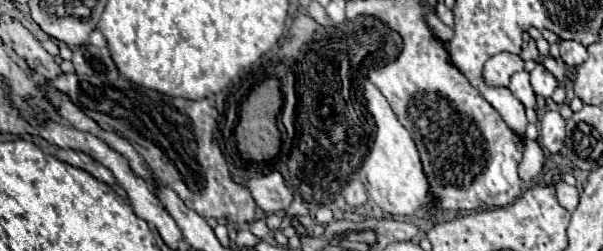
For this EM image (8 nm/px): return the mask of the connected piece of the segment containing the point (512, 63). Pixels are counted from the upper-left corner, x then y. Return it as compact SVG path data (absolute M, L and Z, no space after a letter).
M502 52L502 54L496 54L492 56L484 68L482 68L482 78L488 86L508 86L510 82L510 76L514 72L520 72L524 70L524 60L516 54L510 54L510 52Z

